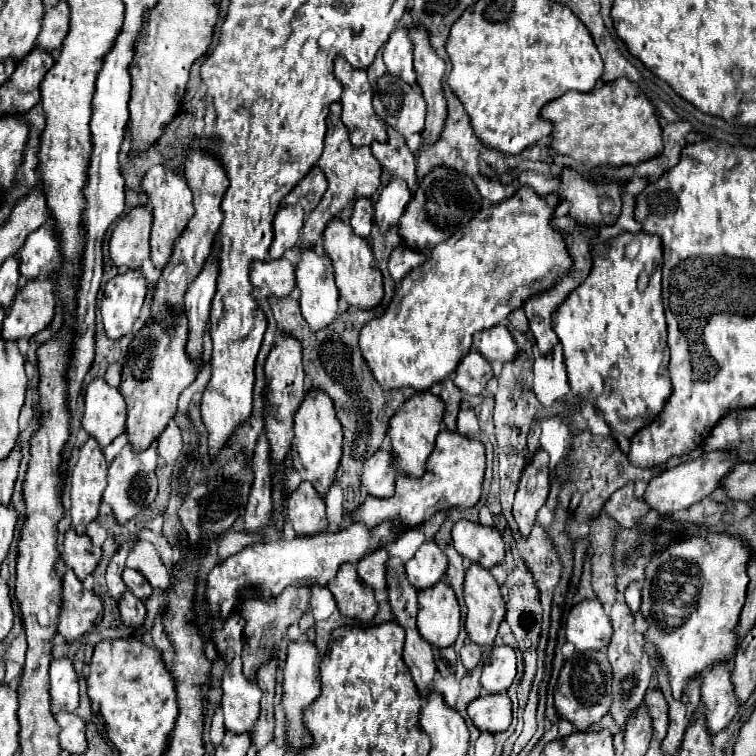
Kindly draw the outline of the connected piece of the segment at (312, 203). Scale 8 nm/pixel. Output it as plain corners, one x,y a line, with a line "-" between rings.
313,166
313,170
299,182
299,190
301,190
299,204
303,206
305,214
309,214
319,204
319,200
323,198
325,190
327,190
325,172
319,166

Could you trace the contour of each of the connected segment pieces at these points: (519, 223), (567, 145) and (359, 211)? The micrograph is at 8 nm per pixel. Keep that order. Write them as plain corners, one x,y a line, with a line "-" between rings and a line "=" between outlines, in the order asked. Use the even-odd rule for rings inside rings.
523,186
513,198
481,210
467,228
435,246
427,258
427,272
417,266
403,278
385,312
367,322
359,336
363,358
383,390
429,390
435,382
453,376
457,364
469,352
475,332
503,322
509,312
533,294
547,290
559,274
571,268
565,242
549,224
553,210
555,206
543,202
529,186
=
627,78
605,82
591,92
565,92
551,100
541,116
553,122
553,152
567,154
583,164
641,164
663,152
657,110
639,86
=
359,198
353,208
351,216
351,228
357,236
367,238
373,226
373,202
369,198

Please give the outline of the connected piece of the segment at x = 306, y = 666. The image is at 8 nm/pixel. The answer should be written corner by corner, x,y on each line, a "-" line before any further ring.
303,638
303,640
293,640
287,648
287,662
283,666
285,672
285,680
283,680
283,708
287,714
287,742
289,746
293,746
295,750
301,750
305,746
311,744
311,738
307,734
307,728
303,726
301,720
301,712
303,708
307,708
317,696
319,696
319,662
321,662
321,654
317,650
317,644
311,638

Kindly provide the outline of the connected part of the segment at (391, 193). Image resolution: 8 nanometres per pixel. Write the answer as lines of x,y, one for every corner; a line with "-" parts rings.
391,178
391,182
383,188
379,202
375,204
375,222
379,224
379,228
387,230
391,226
397,226
409,200
411,200
411,192
407,182
401,182
399,178

